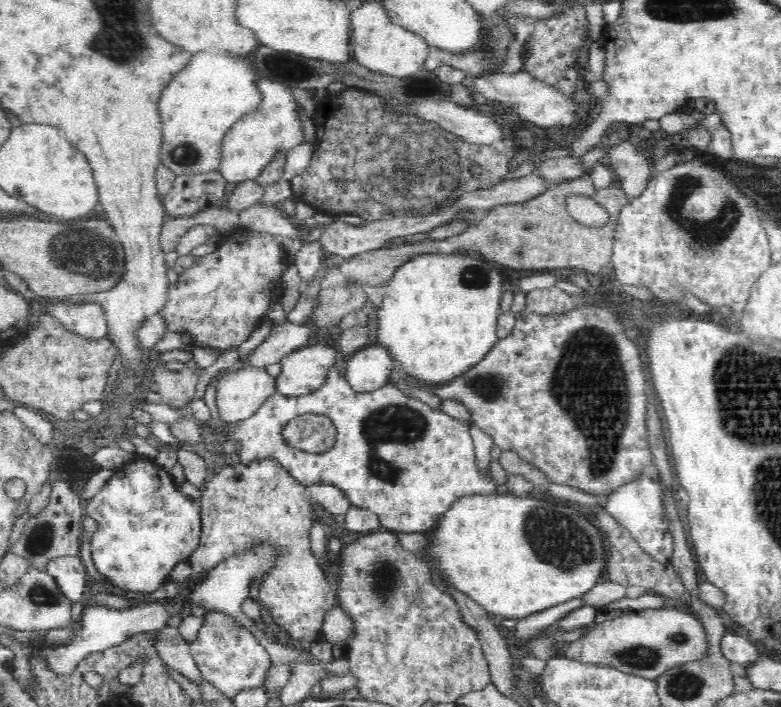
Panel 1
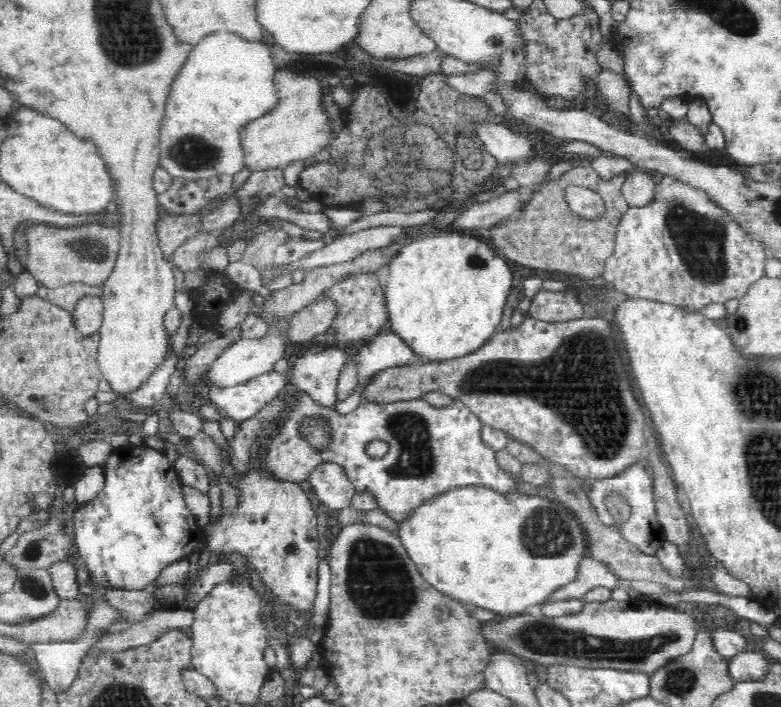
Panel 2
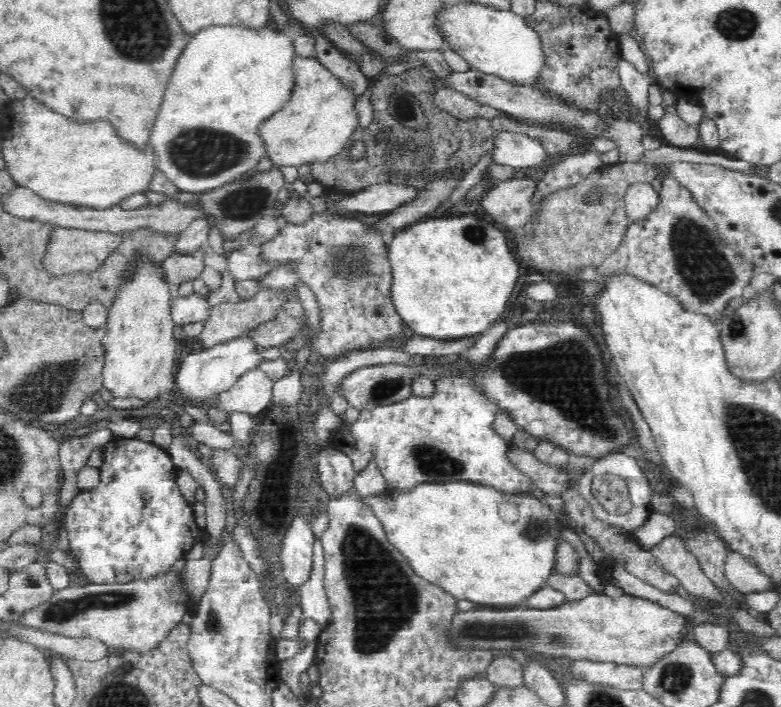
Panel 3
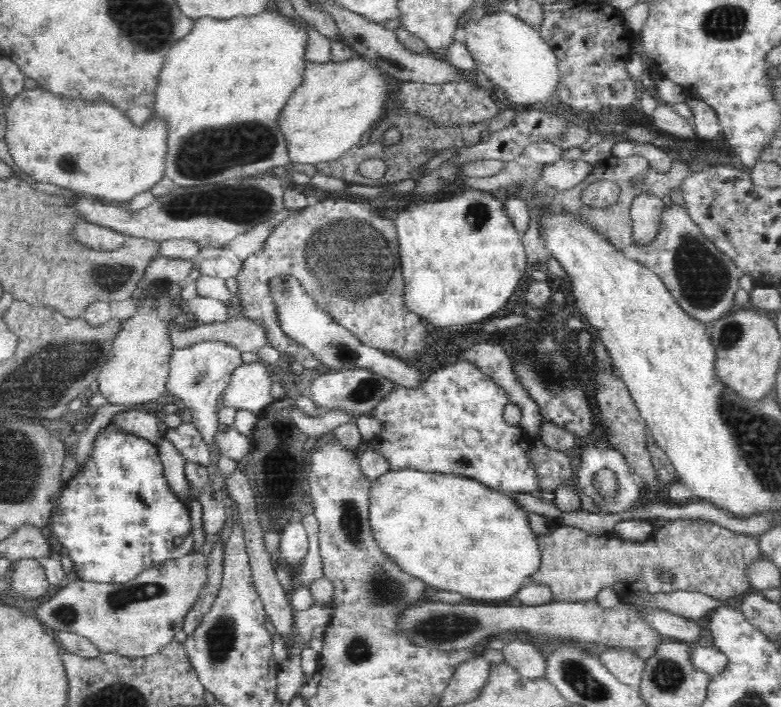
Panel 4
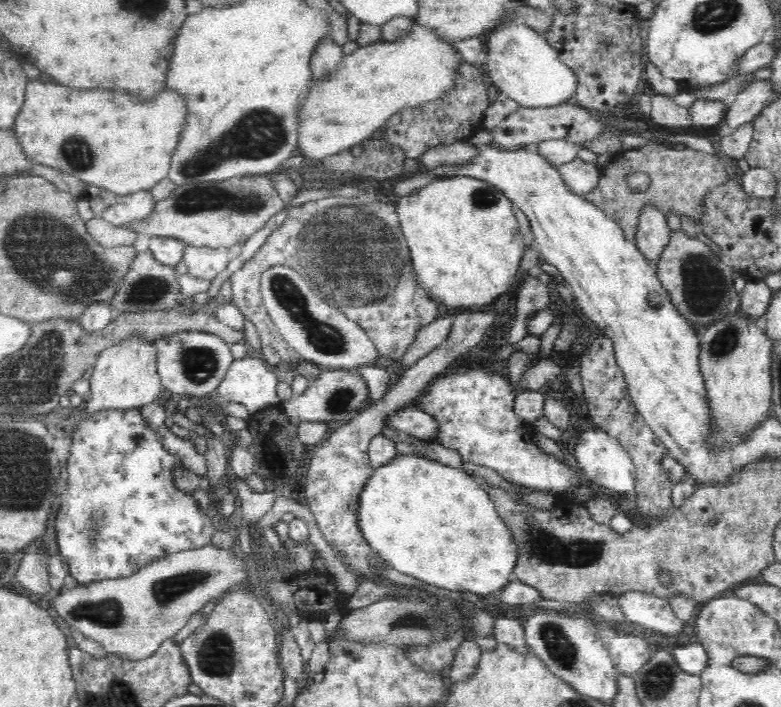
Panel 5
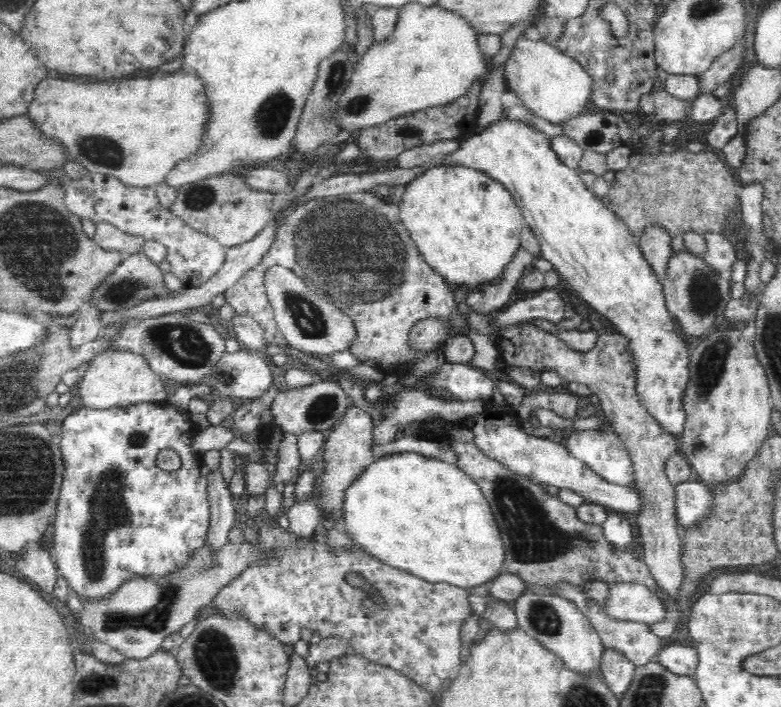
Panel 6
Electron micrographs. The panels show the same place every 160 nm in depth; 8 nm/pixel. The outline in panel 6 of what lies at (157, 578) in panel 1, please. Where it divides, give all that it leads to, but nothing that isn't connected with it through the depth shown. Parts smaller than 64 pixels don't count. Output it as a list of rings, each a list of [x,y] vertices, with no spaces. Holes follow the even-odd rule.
[[[138,403],[127,407],[114,407],[107,409],[92,409],[82,407],[68,415],[61,428],[61,454],[63,457],[64,480],[62,480],[62,490],[58,498],[58,508],[56,508],[56,518],[54,520],[54,554],[56,554],[56,566],[59,576],[63,576],[70,584],[69,588],[85,600],[96,600],[96,598],[108,598],[113,591],[118,590],[128,578],[138,578],[140,574],[152,574],[152,578],[162,578],[164,574],[172,574],[188,562],[188,558],[205,546],[207,534],[210,526],[210,503],[208,503],[208,476],[202,476],[200,464],[203,463],[203,456],[197,454],[192,449],[192,438],[201,429],[190,419],[189,412],[181,412],[168,405],[168,403]],[[172,449],[180,455],[181,466],[175,471],[163,471],[156,465],[156,459],[161,450]]]

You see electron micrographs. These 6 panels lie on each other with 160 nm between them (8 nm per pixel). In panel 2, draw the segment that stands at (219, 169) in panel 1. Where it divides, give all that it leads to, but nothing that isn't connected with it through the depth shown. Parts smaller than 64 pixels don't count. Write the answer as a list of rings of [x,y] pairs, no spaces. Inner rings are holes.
[[[278,71],[272,76],[272,85],[276,88],[278,102],[264,116],[244,124],[243,128],[238,131],[240,149],[242,149],[242,168],[246,168],[252,173],[278,167],[283,168],[294,160],[300,160],[300,158],[308,160],[322,150],[332,136],[328,122],[326,122],[326,116],[323,114],[321,106],[323,95],[318,80],[306,77],[306,75],[302,77],[302,75],[290,75],[286,71]]]

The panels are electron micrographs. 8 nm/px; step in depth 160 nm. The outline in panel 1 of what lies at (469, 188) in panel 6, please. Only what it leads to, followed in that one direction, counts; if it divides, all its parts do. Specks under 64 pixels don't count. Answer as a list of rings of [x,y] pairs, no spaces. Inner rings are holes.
[[[420,255],[414,258],[406,265],[400,267],[391,278],[391,281],[386,285],[386,292],[383,296],[382,306],[376,314],[376,320],[378,324],[375,327],[374,343],[382,346],[385,352],[392,358],[393,364],[397,364],[400,370],[404,371],[406,376],[412,379],[413,384],[418,388],[425,390],[440,390],[440,388],[446,388],[450,386],[452,382],[456,382],[458,378],[462,378],[464,374],[468,374],[472,367],[475,367],[478,362],[482,361],[488,356],[488,352],[494,348],[499,342],[496,337],[497,319],[500,316],[499,305],[500,297],[502,294],[502,281],[500,273],[490,265],[490,263],[484,263],[484,261],[471,257],[470,255]]]

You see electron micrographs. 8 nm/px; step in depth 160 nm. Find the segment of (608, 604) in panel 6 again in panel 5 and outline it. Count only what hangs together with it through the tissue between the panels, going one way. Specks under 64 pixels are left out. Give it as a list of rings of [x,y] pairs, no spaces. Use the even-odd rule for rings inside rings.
[[[628,592],[618,597],[618,606],[629,622],[658,630],[666,636],[678,636],[686,628],[686,622],[676,616],[670,603],[664,598]]]

